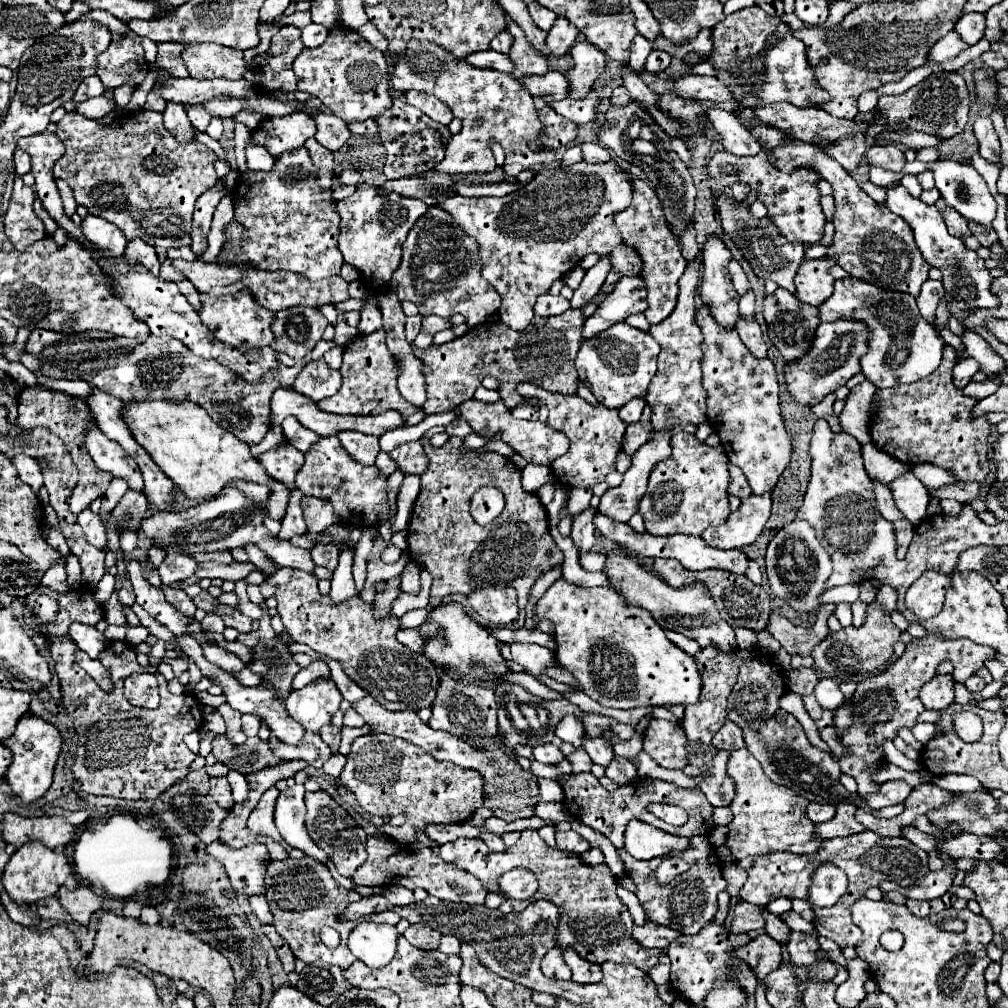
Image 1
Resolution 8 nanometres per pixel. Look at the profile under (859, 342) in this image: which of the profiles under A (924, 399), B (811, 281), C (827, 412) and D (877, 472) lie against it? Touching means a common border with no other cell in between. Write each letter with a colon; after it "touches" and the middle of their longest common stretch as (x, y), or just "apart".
A: apart
B: apart
C: touches (822, 399)
D: apart

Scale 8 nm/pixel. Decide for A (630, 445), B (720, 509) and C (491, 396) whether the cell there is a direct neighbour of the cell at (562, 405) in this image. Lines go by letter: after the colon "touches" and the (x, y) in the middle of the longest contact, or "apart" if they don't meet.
A: touches (623, 437)
B: apart
C: apart

